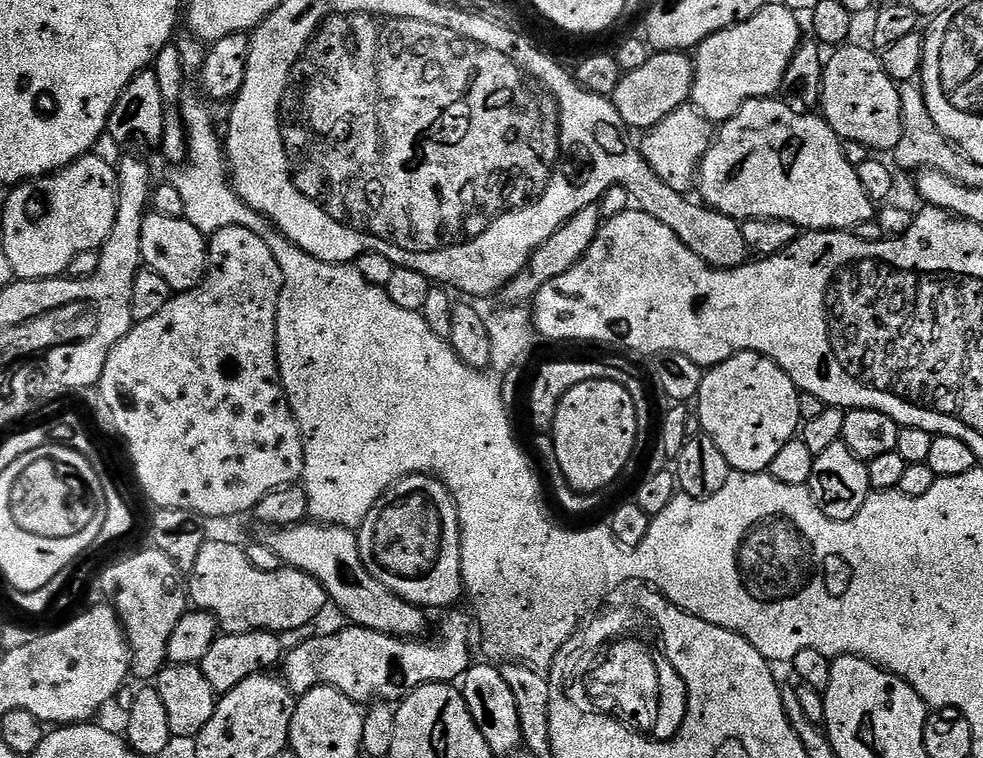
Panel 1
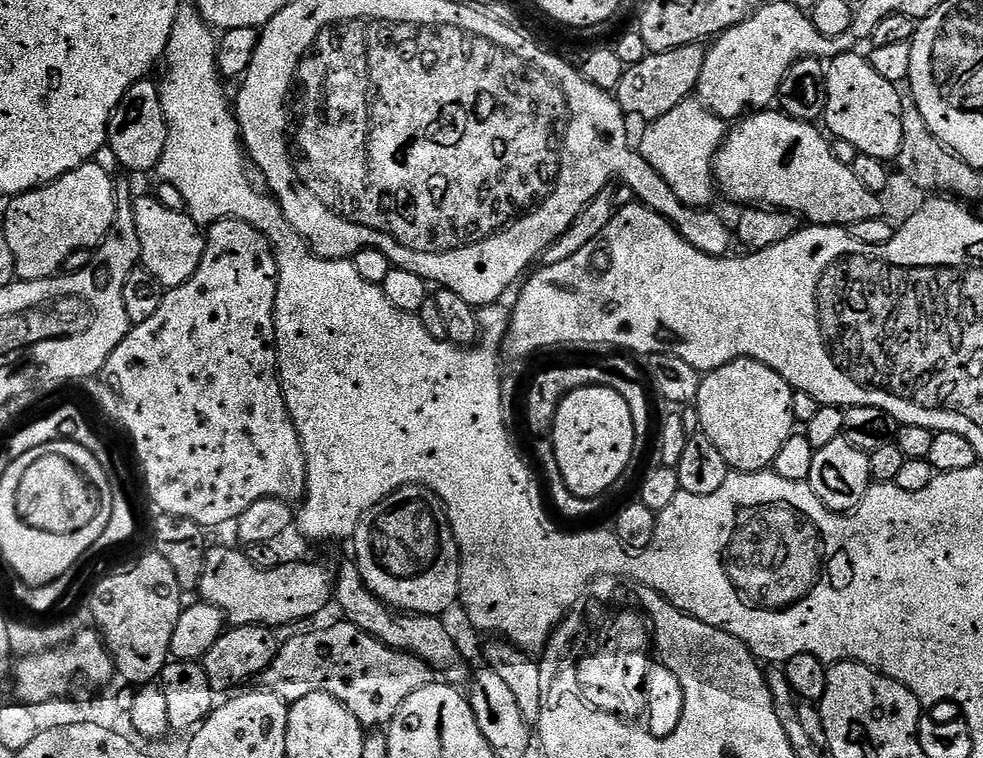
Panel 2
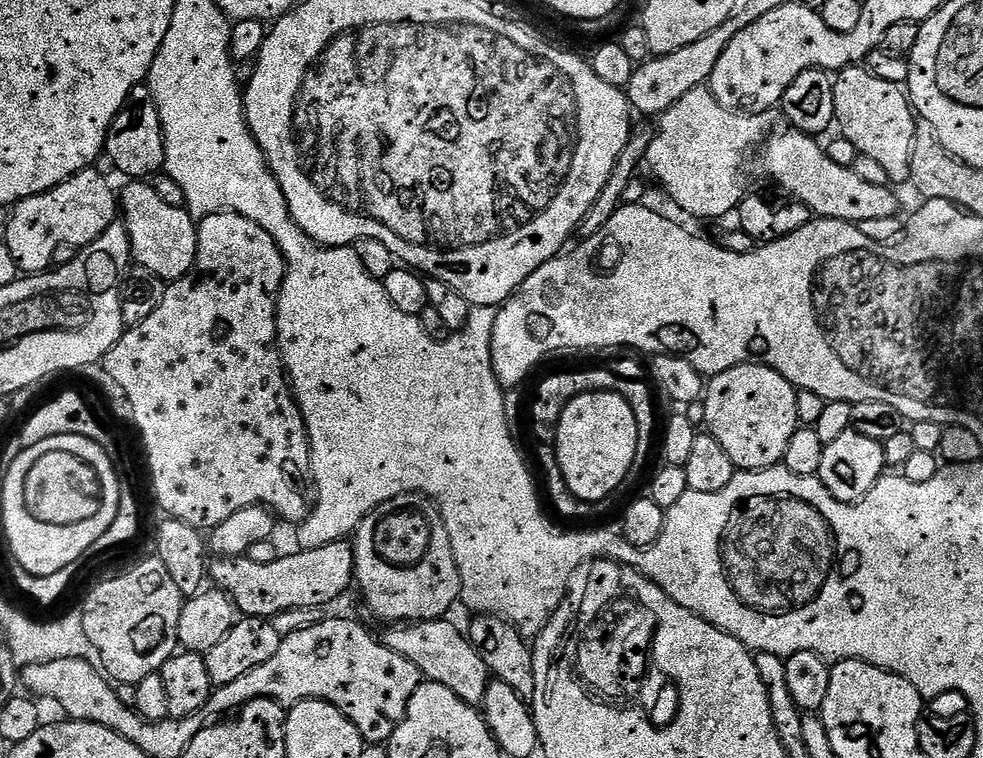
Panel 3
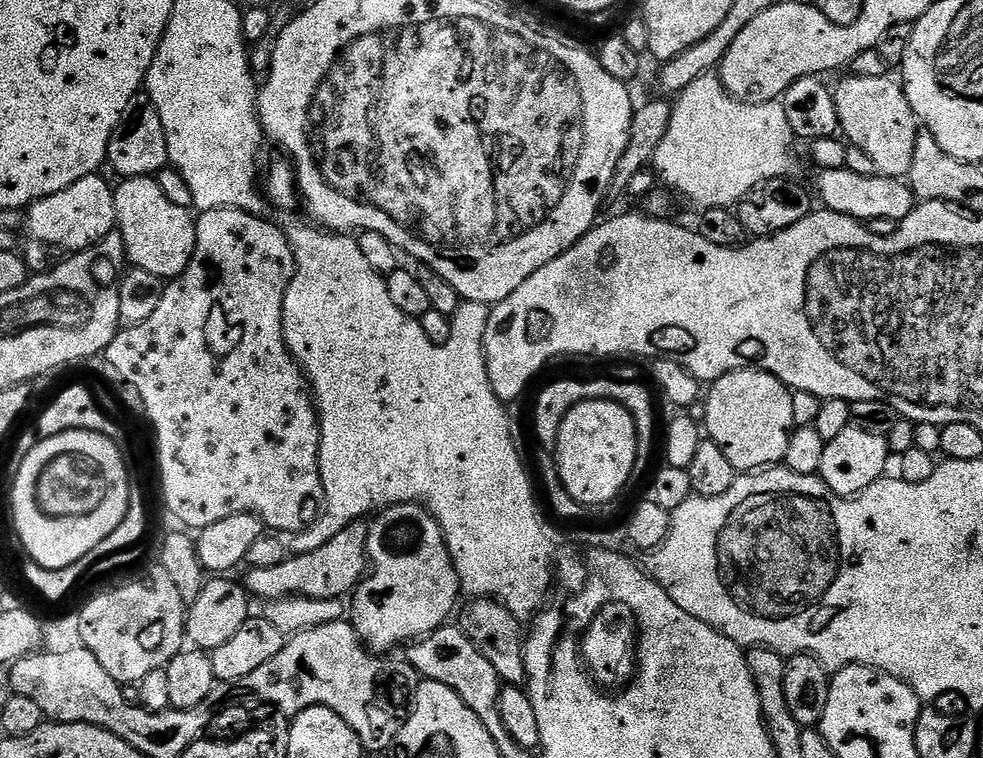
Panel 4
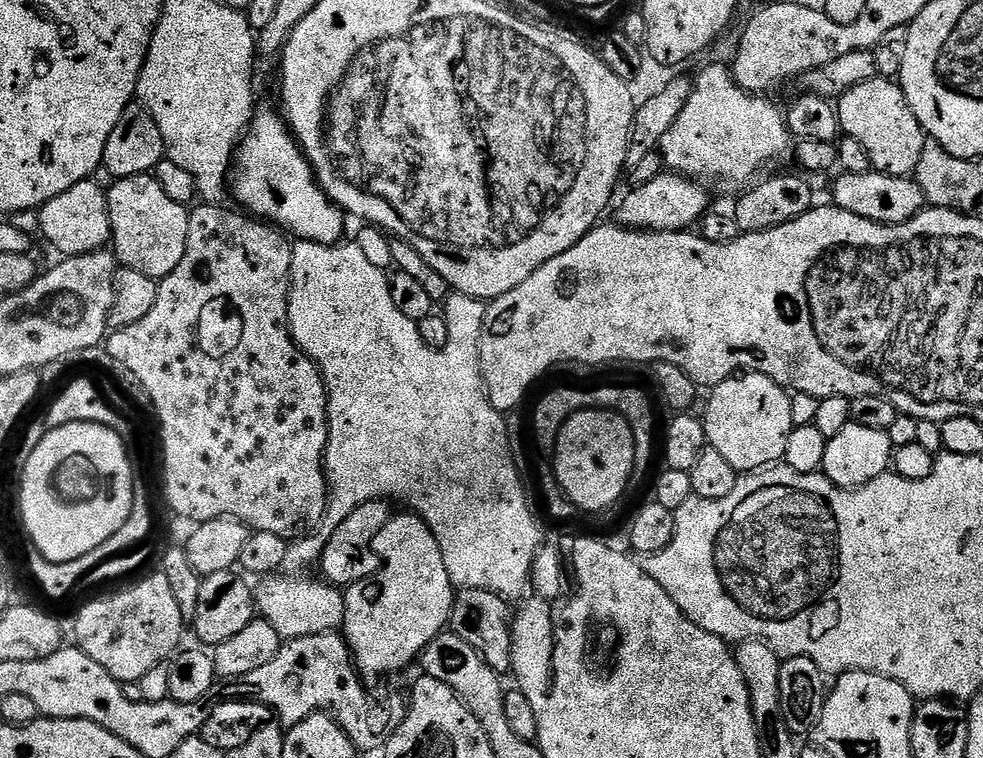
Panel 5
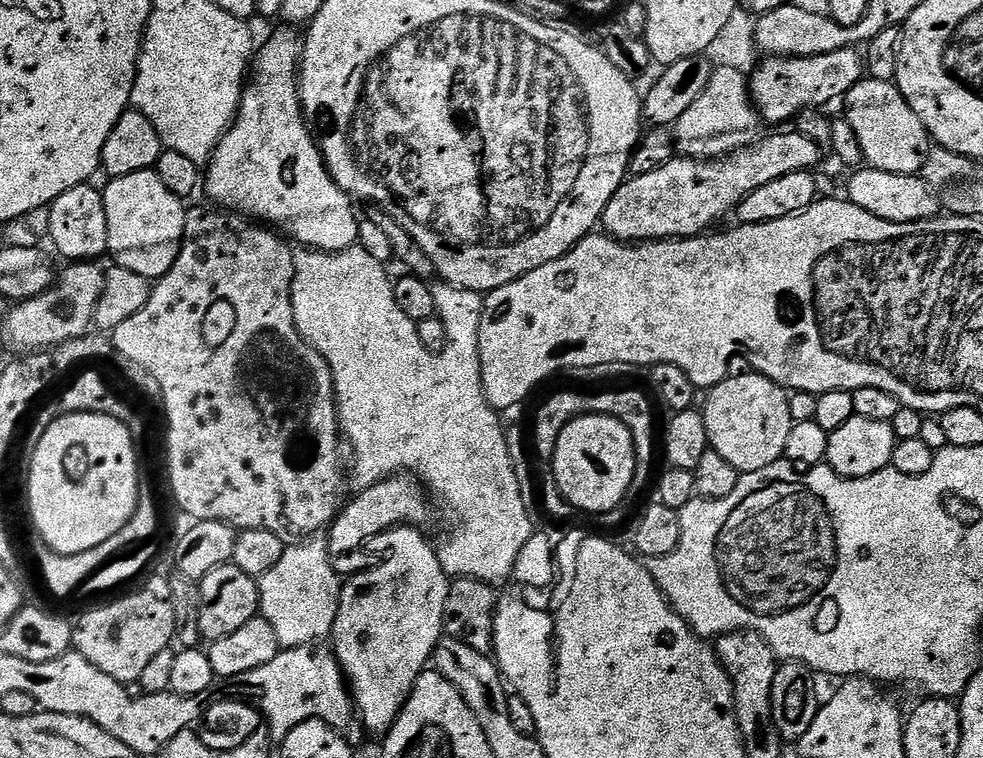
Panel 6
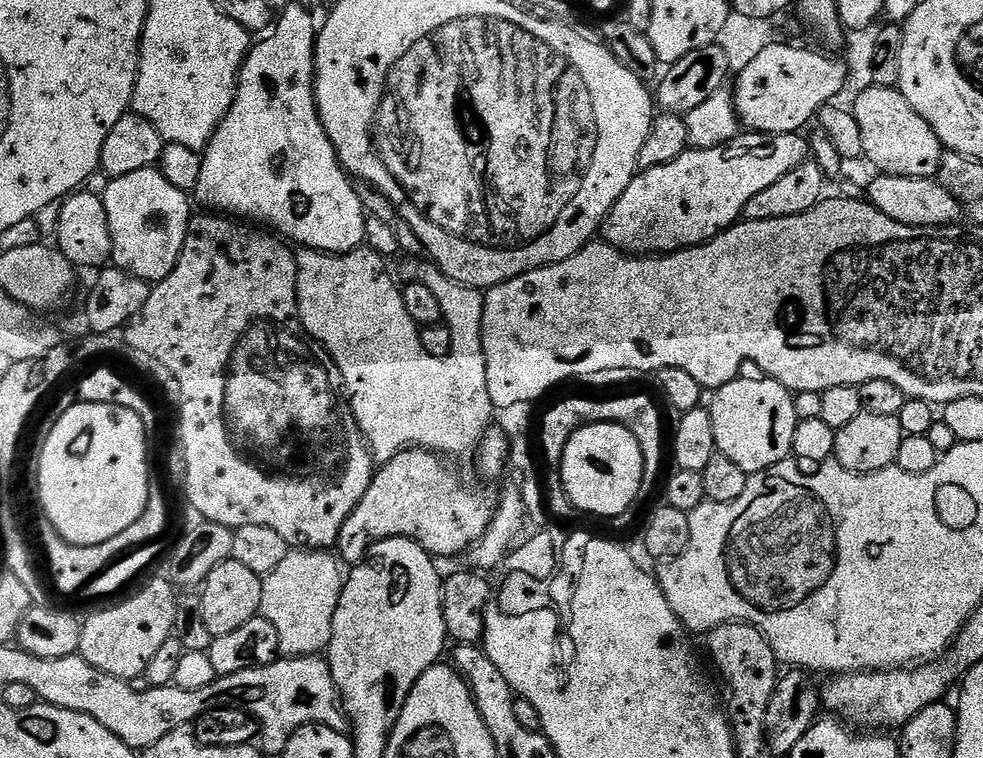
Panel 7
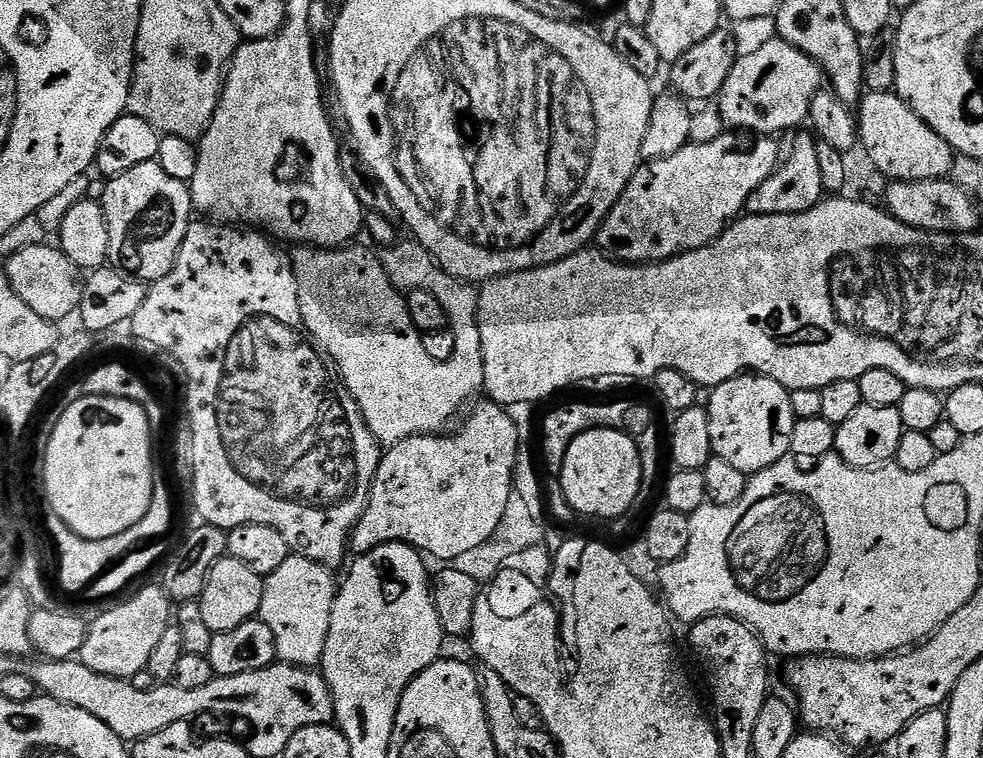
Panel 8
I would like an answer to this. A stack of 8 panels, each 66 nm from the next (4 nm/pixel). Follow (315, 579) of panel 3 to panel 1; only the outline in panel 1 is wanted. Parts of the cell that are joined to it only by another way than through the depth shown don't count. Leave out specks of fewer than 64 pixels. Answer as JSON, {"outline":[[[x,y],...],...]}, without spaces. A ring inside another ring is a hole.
{"outline":[[[205,539],[198,562],[190,570],[186,592],[197,609],[216,617],[225,633],[296,632],[304,628],[330,601],[323,588],[302,570],[282,566],[273,572],[254,570],[243,547],[224,540]]]}

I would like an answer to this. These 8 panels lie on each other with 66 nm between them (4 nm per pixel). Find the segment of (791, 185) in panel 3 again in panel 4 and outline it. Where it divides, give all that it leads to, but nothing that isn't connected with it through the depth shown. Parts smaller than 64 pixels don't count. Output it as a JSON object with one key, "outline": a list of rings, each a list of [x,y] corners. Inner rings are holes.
{"outline":[[[846,167],[838,170],[823,170],[816,180],[815,191],[825,209],[829,212],[853,216],[855,220],[867,222],[874,219],[905,220],[916,207],[918,201],[911,188],[903,179],[894,176],[863,176],[854,174]]]}

